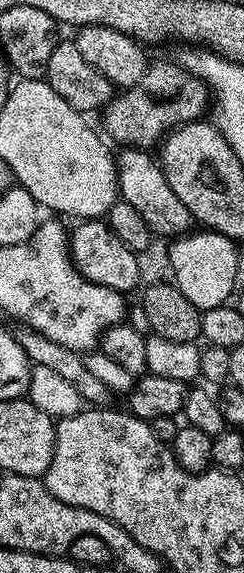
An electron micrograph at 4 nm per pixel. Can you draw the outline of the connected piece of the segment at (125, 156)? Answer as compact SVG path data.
M132 148L122 149L120 153L116 155L115 161L119 194L123 201L139 211L143 220L147 220L147 228L151 228L154 235L165 240L177 240L188 235L195 226L193 217L191 212L187 212L187 204L183 204L183 200L179 200L175 192L171 192L167 184L167 176L162 172L158 159L154 155L152 158L152 153Z

